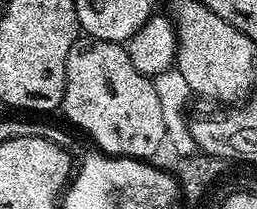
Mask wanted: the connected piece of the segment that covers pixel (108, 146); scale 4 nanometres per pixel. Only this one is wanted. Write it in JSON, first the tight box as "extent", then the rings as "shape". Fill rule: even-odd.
{"extent":[60,36,166,160],"shape":[[[79,36],[72,44],[72,48],[68,48],[66,87],[60,110],[61,113],[66,113],[71,127],[79,126],[98,145],[95,147],[107,156],[150,160],[166,142],[164,112],[160,112],[160,99],[156,96],[153,81],[140,73],[136,64],[132,64],[129,49],[121,42]]]}

